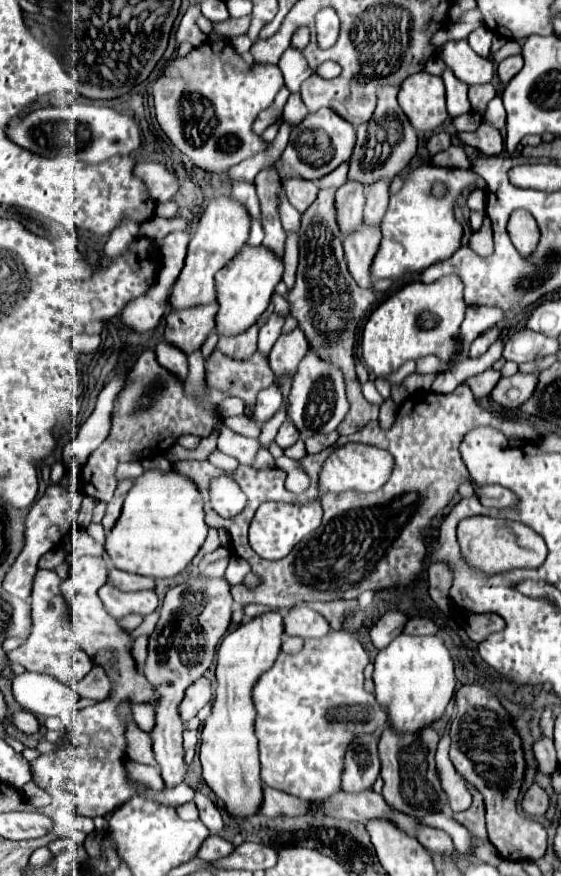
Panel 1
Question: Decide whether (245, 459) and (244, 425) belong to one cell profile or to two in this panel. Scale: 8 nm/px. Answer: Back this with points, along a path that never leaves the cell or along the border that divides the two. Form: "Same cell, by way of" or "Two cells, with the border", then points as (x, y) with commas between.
Two cells, with the border (223, 425), (226, 425), (226, 427), (229, 427), (230, 429), (232, 429), (232, 431), (235, 431), (240, 435), (257, 439)

